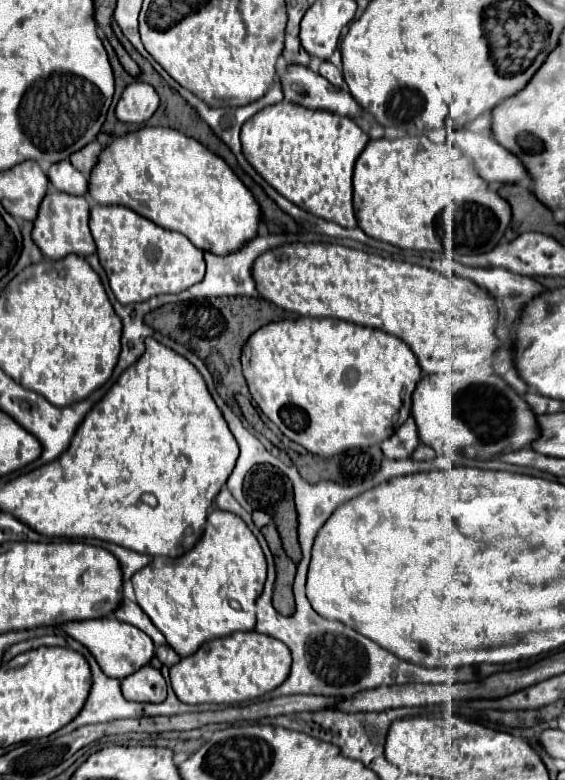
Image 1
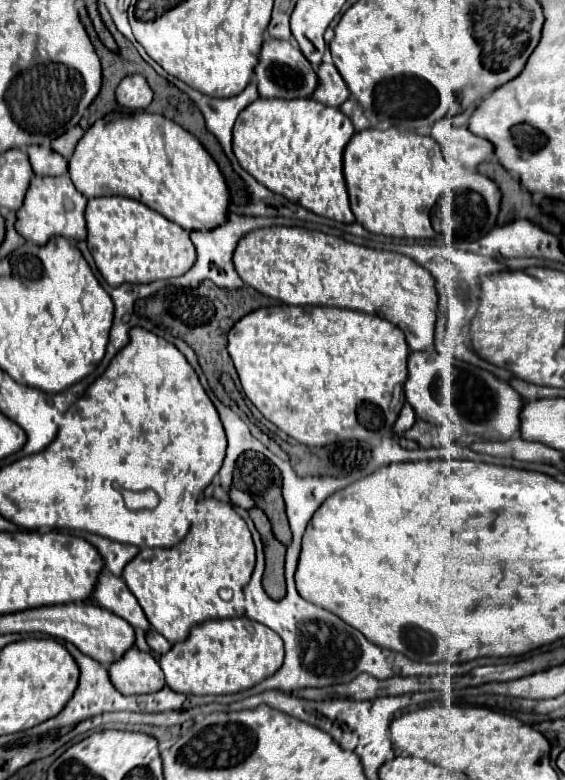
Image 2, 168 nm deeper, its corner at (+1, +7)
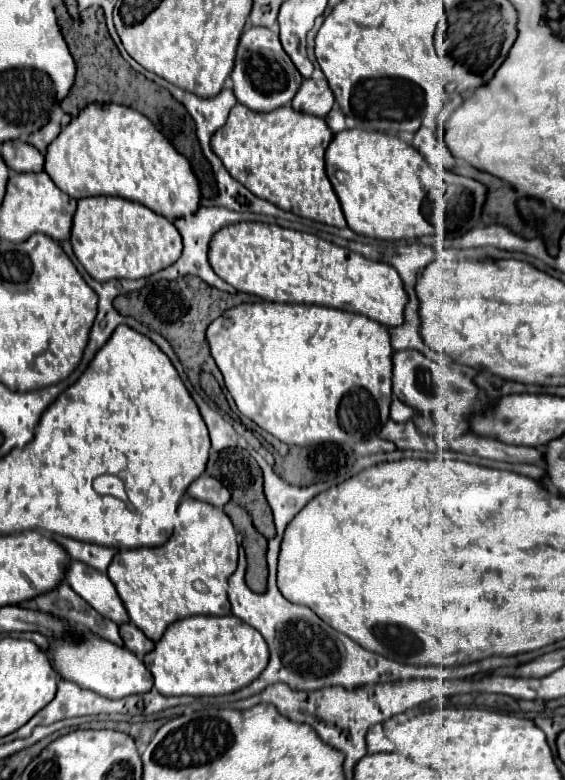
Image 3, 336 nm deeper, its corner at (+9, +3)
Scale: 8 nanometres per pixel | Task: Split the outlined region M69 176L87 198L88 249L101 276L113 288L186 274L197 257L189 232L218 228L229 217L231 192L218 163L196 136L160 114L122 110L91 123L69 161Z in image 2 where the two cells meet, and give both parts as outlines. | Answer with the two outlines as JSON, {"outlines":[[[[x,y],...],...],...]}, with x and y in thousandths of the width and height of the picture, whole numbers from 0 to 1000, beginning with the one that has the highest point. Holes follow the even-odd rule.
{"outlines":[[[[216,141],[161,158],[122,206],[122,226],[135,242],[154,255],[204,250],[232,254],[333,297],[366,297],[386,292],[405,278],[409,246],[386,209],[347,174],[283,146]]],[[[207,250],[158,254],[150,282],[156,319],[179,354],[200,369],[313,356],[343,341],[349,326],[335,297],[237,255]]]]}

